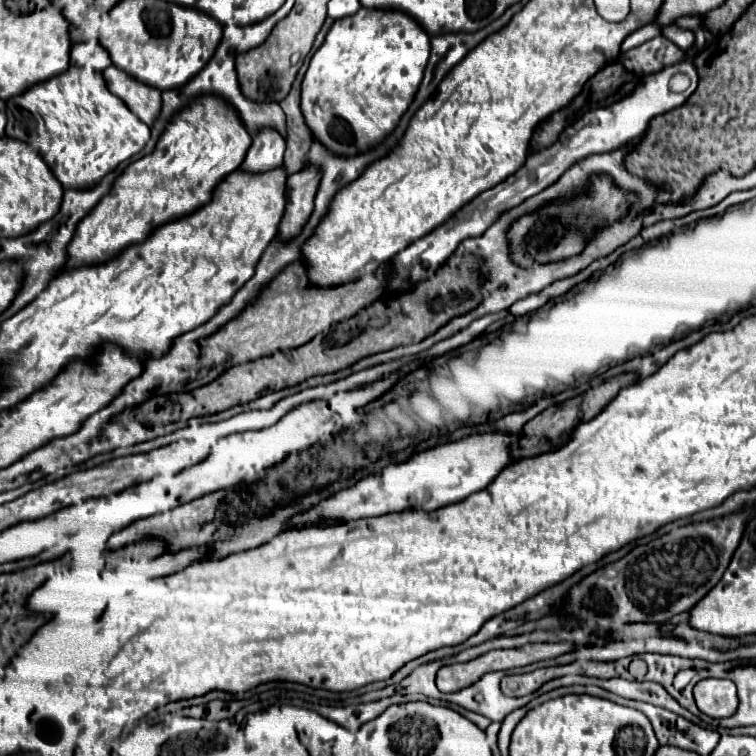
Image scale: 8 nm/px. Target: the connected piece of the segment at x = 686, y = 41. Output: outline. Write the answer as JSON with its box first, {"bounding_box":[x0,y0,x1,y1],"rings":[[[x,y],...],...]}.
{"bounding_box":[662,25,694,51],"rings":[[[668,25],[662,29],[662,35],[668,37],[672,43],[676,43],[682,51],[694,47],[694,33],[690,33],[690,29],[678,29],[676,25]]]}

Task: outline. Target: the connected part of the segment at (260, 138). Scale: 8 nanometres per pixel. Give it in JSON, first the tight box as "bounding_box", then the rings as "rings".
{"bounding_box":[240,129,286,173],"rings":[[[274,129],[260,131],[246,153],[244,163],[240,165],[240,171],[248,173],[266,173],[270,169],[282,167],[282,155],[286,149],[286,141],[278,135]]]}

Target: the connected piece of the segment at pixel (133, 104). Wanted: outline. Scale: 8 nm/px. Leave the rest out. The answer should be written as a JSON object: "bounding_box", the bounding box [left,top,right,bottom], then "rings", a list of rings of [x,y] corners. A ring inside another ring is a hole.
{"bounding_box":[104,65,162,127],"rings":[[[110,65],[104,71],[104,81],[108,85],[108,89],[120,97],[126,107],[148,127],[152,127],[154,119],[158,117],[160,109],[162,109],[162,99],[160,99],[160,91],[154,87],[148,87],[140,81],[136,81],[134,77],[130,77],[128,73],[116,69],[114,65]]]}

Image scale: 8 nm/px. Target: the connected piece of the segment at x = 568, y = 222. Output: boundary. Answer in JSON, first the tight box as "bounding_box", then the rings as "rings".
{"bounding_box":[510,175,626,265],"rings":[[[598,175],[590,179],[590,197],[580,197],[574,201],[556,203],[548,209],[540,209],[538,213],[524,215],[512,225],[510,235],[510,247],[512,247],[512,259],[518,265],[530,265],[530,263],[548,263],[548,261],[560,261],[568,259],[584,249],[588,233],[596,225],[604,225],[606,221],[616,221],[622,215],[626,215],[626,193],[622,193],[608,175]]]}

